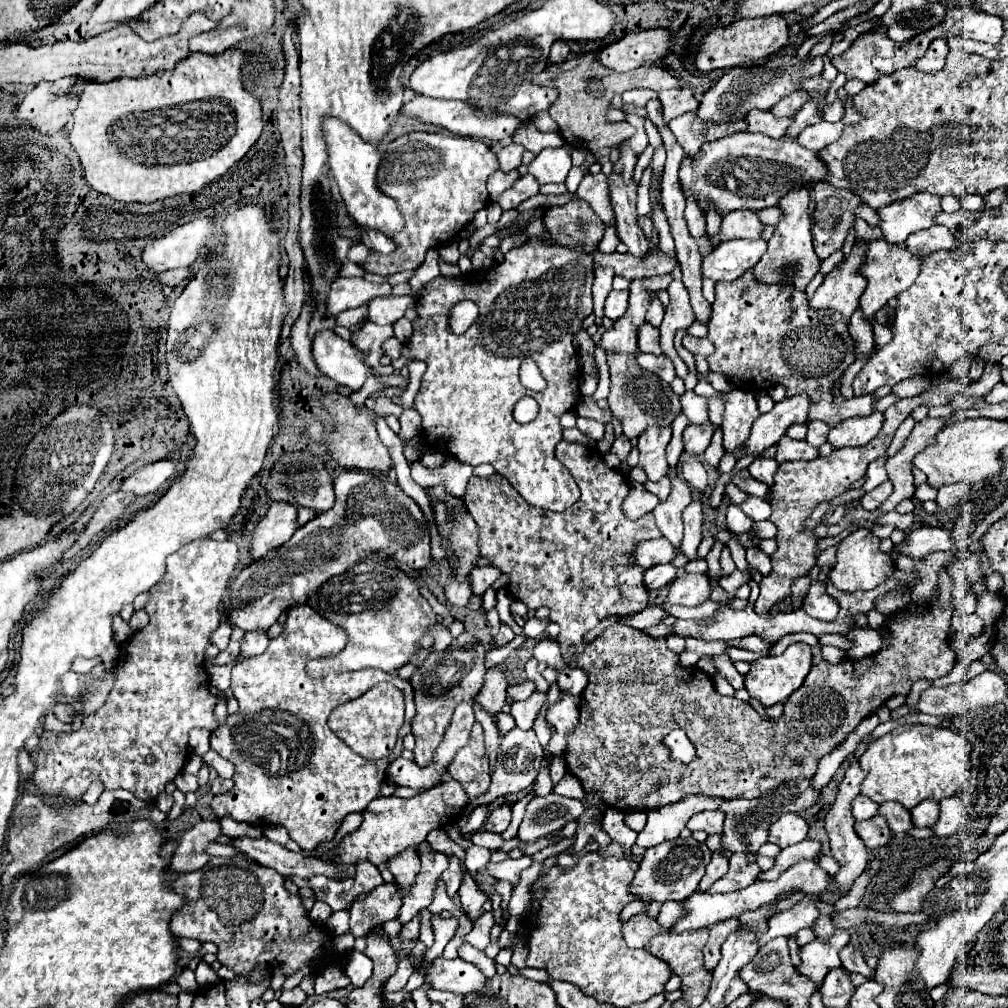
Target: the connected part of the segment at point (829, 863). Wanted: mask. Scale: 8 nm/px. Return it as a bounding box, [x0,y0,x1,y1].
[818,855,840,876]

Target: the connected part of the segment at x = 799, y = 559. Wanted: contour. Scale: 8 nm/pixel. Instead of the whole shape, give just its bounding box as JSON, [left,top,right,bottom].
[755,380,963,614]

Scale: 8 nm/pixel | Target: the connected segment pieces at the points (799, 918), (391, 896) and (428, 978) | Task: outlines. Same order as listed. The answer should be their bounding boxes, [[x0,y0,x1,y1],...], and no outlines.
[[759,894,821,946],[351,882,403,936],[411,956,485,994]]

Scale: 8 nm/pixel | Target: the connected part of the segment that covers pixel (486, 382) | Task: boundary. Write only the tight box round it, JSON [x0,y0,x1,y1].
[401,198,605,512]

